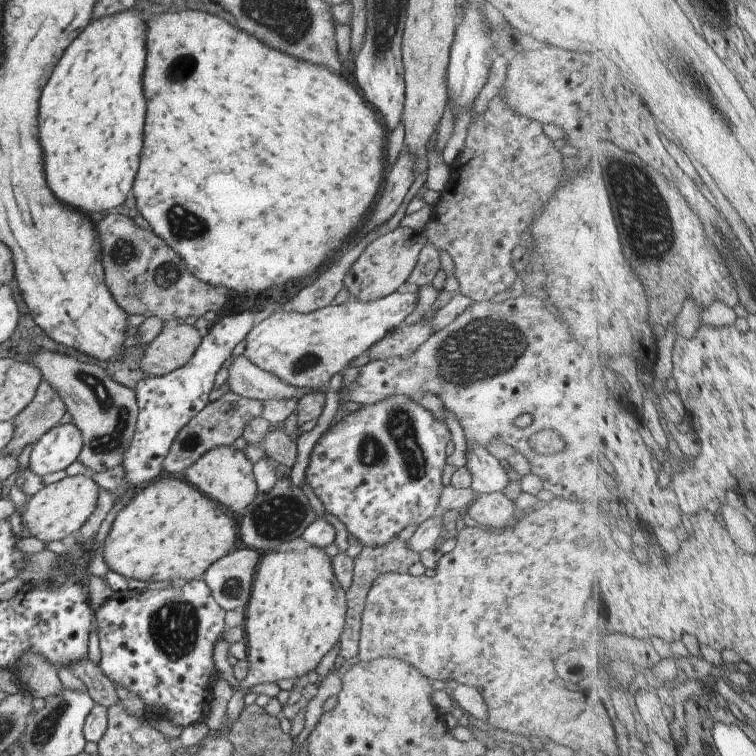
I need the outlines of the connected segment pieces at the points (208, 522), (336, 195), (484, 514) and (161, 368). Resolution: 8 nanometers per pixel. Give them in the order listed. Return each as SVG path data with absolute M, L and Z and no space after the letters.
M159 477L143 486L134 496L134 500L120 510L111 525L110 531L101 548L102 558L110 572L116 572L128 580L161 582L166 580L198 580L203 578L208 566L234 550L238 540L237 515L225 506L204 496L189 482L180 478Z
M182 10L180 12L166 12L166 14L154 14L148 18L148 62L146 62L146 72L144 72L144 96L146 96L146 102L148 102L148 118L146 118L146 126L144 126L144 150L142 150L142 158L140 158L140 170L138 170L138 176L136 176L133 184L133 194L136 200L136 207L138 213L140 213L146 222L148 222L152 232L156 236L160 236L164 242L168 243L168 246L184 260L184 264L188 267L197 279L202 282L214 285L218 288L228 288L237 294L243 292L268 292L268 290L274 290L274 288L280 288L288 282L294 282L294 280L304 280L308 276L312 276L324 262L328 261L337 251L340 251L343 246L348 243L348 240L356 234L356 230L360 228L369 211L376 204L378 196L380 195L383 182L385 180L385 168L386 168L386 145L387 145L387 130L382 124L382 119L379 114L362 98L362 94L356 90L356 86L352 86L350 82L347 82L339 76L338 73L329 71L327 68L320 68L318 65L314 66L312 63L303 61L299 58L292 58L290 54L282 54L270 46L262 46L260 40L256 40L254 36L246 34L244 30L238 30L236 26L228 24L224 18L220 16L212 16L212 14L198 11L198 10Z
M478 492L464 513L480 524L494 527L494 529L498 527L505 529L514 524L514 518L517 518L520 511L516 510L514 501L510 501L504 493Z
M191 320L168 324L147 346L138 368L159 377L178 370L192 358L202 338Z

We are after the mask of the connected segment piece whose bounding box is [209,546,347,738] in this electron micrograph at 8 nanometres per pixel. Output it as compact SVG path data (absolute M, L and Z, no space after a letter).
M308 546L300 552L279 552L261 554L259 564L255 570L250 600L246 604L243 631L245 634L248 672L244 680L232 691L231 699L227 703L227 724L219 730L209 731L216 734L216 738L228 736L233 724L237 722L244 707L244 692L250 692L253 686L279 680L296 680L314 670L324 654L330 652L339 641L345 629L347 616L347 592L336 580L332 572L332 559L324 548Z

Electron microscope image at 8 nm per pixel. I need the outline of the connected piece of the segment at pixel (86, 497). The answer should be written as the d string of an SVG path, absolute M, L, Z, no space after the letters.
M90 473L67 476L58 482L46 485L30 496L22 513L22 525L28 529L32 537L45 544L56 540L68 541L94 512L98 502L98 492L100 492L98 486L99 484L90 478Z

